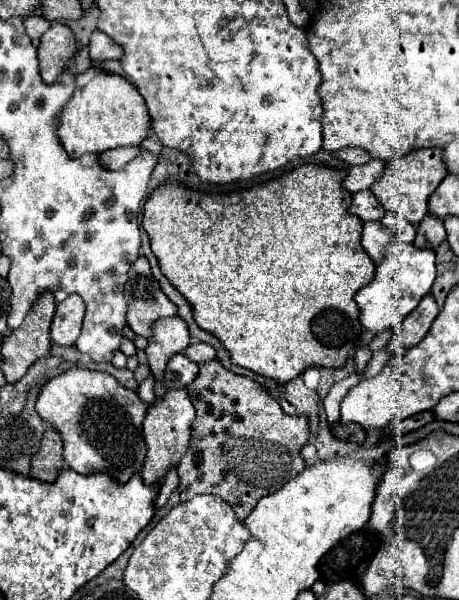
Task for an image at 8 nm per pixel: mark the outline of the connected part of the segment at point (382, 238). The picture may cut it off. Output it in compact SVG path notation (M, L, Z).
M368 221L364 223L364 233L362 233L362 247L364 251L372 257L372 261L378 265L384 257L386 243L392 239L392 231L388 231L380 221Z

